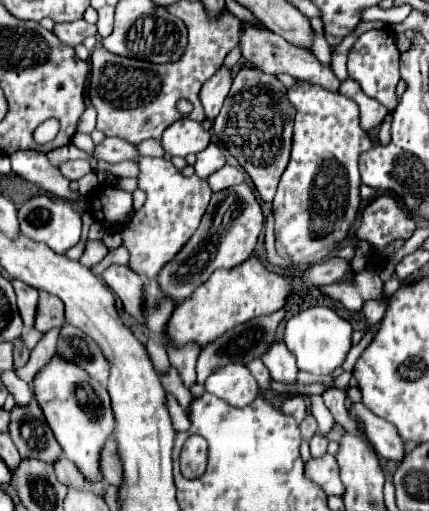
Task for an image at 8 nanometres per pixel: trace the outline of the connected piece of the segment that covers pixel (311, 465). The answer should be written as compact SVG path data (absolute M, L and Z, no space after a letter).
M333 455L309 459L305 463L307 477L323 487L327 495L343 495L343 483L339 479L339 465Z

